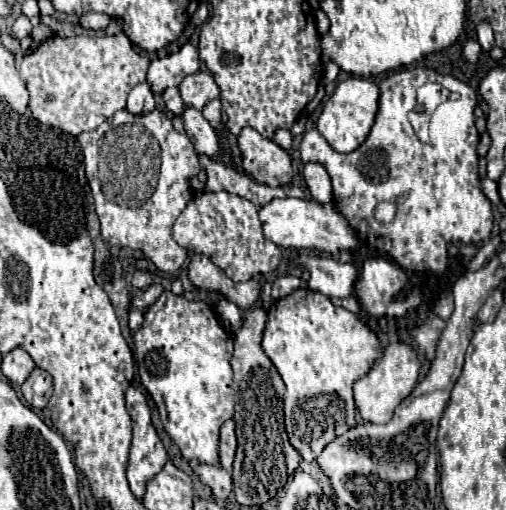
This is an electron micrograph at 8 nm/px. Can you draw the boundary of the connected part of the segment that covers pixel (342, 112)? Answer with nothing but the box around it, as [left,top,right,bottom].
[316,78,378,152]

